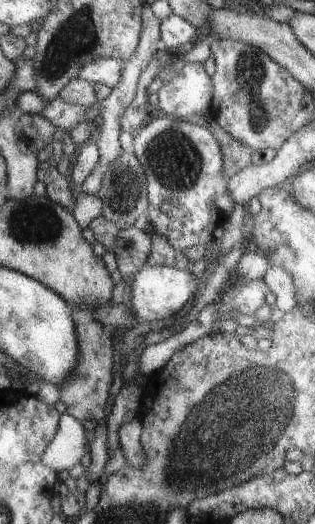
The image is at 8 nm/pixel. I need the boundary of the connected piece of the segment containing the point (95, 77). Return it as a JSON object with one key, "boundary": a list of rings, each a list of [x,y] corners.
{"boundary":[[[99,57],[92,63],[87,63],[81,69],[79,76],[91,84],[102,84],[113,89],[122,81],[126,61],[118,58]]]}

